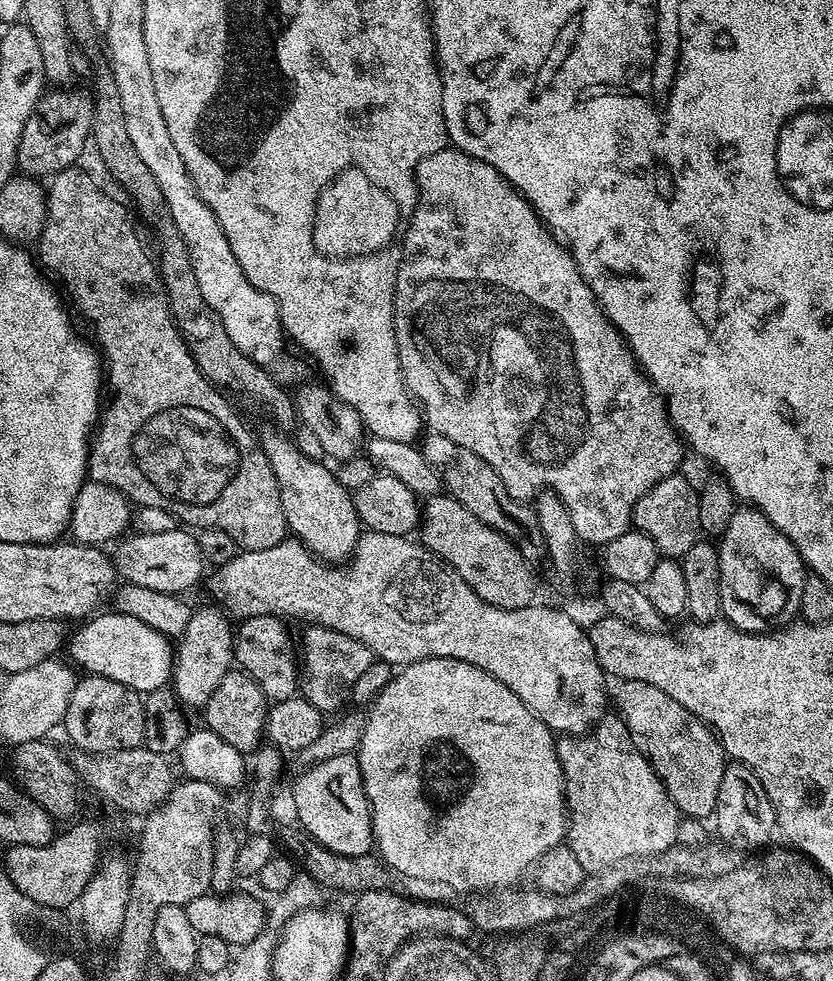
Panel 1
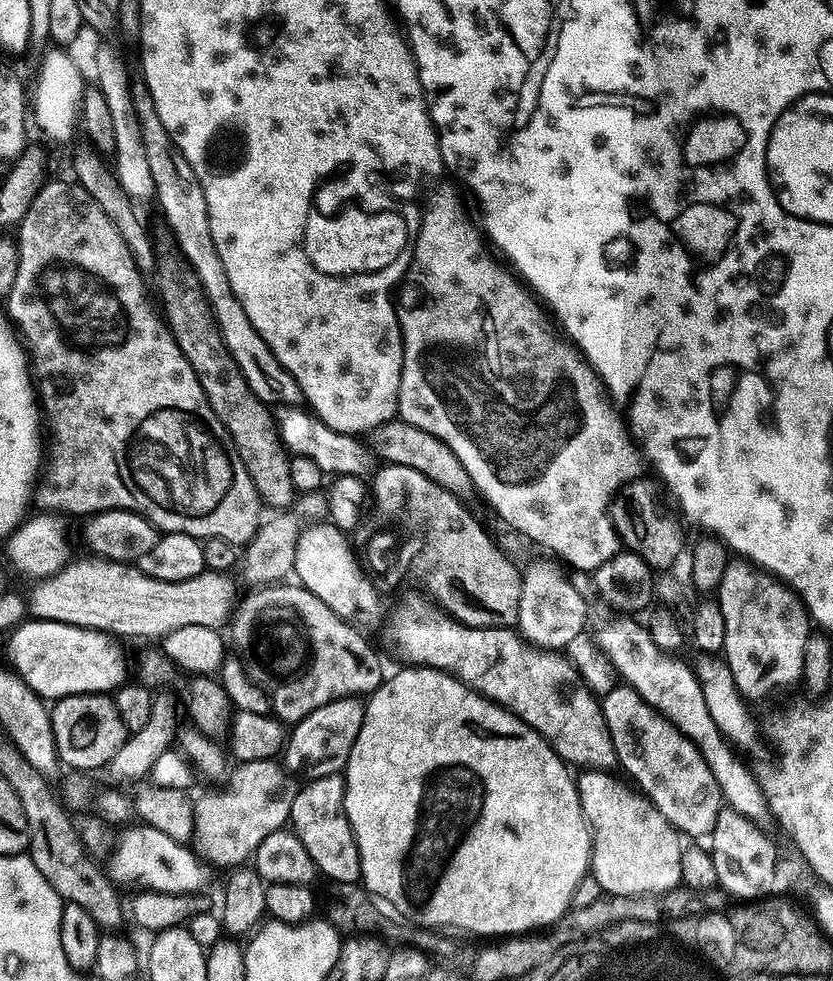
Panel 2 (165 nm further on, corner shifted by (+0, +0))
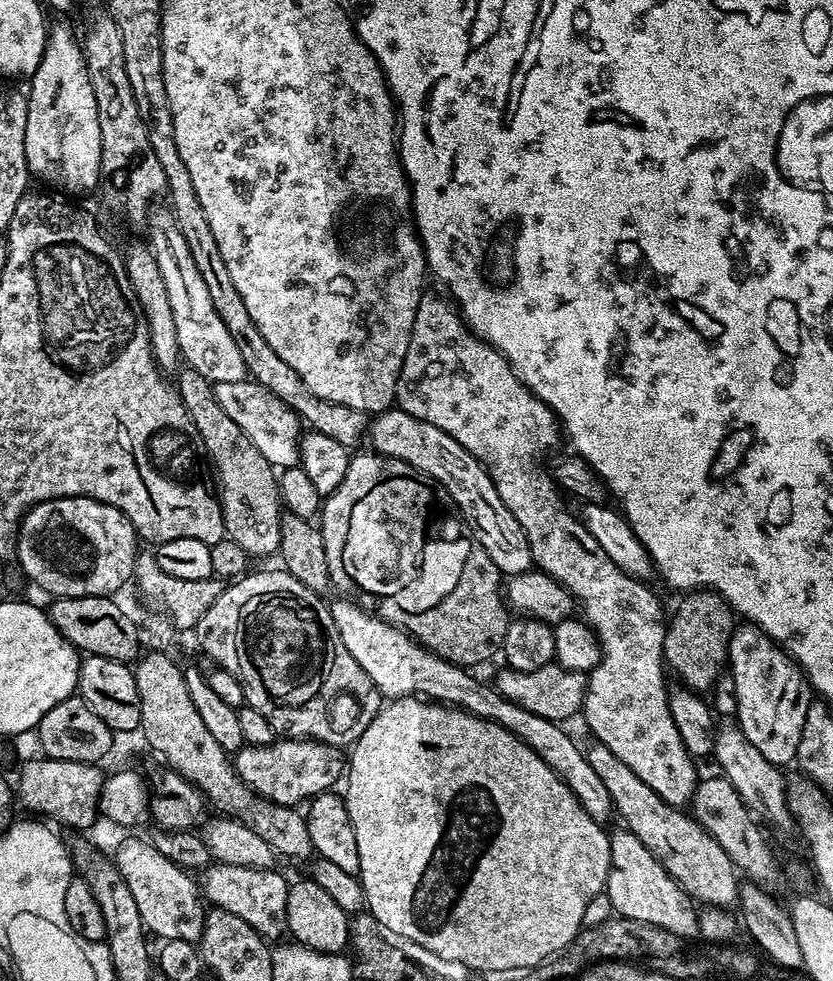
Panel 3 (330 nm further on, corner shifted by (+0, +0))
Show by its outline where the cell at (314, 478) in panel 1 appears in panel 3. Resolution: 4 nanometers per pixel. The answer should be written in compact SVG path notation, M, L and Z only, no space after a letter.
M336 600L331 601L330 607L334 622L338 626L338 634L342 638L342 646L346 646L346 650L350 650L351 656L354 657L354 662L358 662L358 666L362 666L362 670L366 670L366 675L370 678L370 682L374 682L381 697L388 700L400 700L403 696L423 698L429 702L460 708L464 712L469 712L471 716L489 720L510 730L510 734L514 734L522 742L526 742L526 746L530 746L534 750L534 754L538 754L538 758L542 758L542 762L546 762L546 766L550 766L561 776L568 789L576 795L578 802L586 810L586 814L590 814L590 818L594 818L601 826L607 825L607 820L613 818L614 807L610 798L610 790L606 790L602 778L598 778L594 766L590 766L585 749L583 747L580 749L572 741L572 736L564 729L567 727L563 723L550 718L542 718L538 714L530 714L530 710L507 700L489 681L487 684L486 681L471 676L468 673L471 671L467 667L452 664L448 660L443 660L442 657L434 655L419 640L409 636L403 628L380 619L379 616L361 607L359 603L351 604L348 600Z

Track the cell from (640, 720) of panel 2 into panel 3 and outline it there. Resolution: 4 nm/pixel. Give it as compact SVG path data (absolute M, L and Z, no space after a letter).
M425 294L420 298L420 305L418 306L418 314L414 318L414 330L410 334L410 346L406 350L406 358L402 362L402 370L400 377L396 383L396 395L394 397L398 408L408 415L412 415L416 419L421 419L422 422L428 422L431 426L436 426L438 429L445 431L450 438L454 438L462 445L474 459L483 464L494 482L494 486L498 490L498 498L502 498L502 502L506 502L506 510L510 510L510 514L514 514L514 518L518 518L518 526L522 526L522 530L526 534L526 538L530 542L530 550L532 551L533 565L539 571L545 572L548 576L556 580L557 583L564 585L573 597L578 601L578 608L584 611L583 619L586 621L589 628L596 633L597 640L600 641L600 646L603 652L599 664L592 669L588 676L588 692L584 695L584 707L582 709L582 720L588 723L588 728L593 732L595 743L606 746L606 750L611 750L613 754L618 754L618 758L622 758L622 762L626 762L626 766L630 766L630 770L634 770L634 774L638 774L638 778L642 778L642 782L646 782L646 786L650 786L650 790L654 790L660 795L668 804L672 804L678 809L683 809L685 806L691 805L693 796L696 795L696 785L698 783L698 775L696 776L697 761L686 750L686 746L682 742L682 734L678 734L678 726L674 726L674 718L670 714L670 706L668 705L668 693L670 691L669 685L664 685L664 672L666 676L666 665L662 659L664 655L664 633L666 631L666 612L660 609L660 600L647 587L647 583L635 580L632 576L627 576L621 568L614 566L614 562L606 554L606 550L602 550L602 546L598 546L598 542L594 540L594 534L590 534L590 530L586 530L584 522L581 517L574 511L568 512L568 508L564 505L565 497L562 495L561 489L558 487L547 471L540 469L540 463L544 460L544 455L555 446L559 440L562 440L562 425L557 420L556 415L552 413L552 408L546 402L538 399L525 384L516 376L516 372L512 368L512 363L501 354L497 348L493 348L487 340L476 335L471 328L466 326L466 321L460 315L455 303L451 299L445 298L443 300L440 296L431 296Z

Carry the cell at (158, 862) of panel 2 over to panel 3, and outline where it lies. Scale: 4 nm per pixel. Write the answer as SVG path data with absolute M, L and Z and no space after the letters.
M212 862L203 869L204 882L202 880L202 896L209 905L224 908L230 914L238 914L250 927L256 929L261 936L273 938L272 936L285 935L288 927L286 918L286 898L290 887L289 881L284 881L284 876L272 868L251 868L250 866L230 866Z

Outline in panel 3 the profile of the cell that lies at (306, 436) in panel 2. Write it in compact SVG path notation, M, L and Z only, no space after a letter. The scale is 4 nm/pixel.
M251 378L238 382L218 382L213 384L212 389L214 398L218 398L218 406L222 406L222 411L242 429L242 434L246 434L246 438L250 438L250 442L254 442L254 446L258 446L258 451L262 453L262 458L266 458L266 462L270 462L277 470L299 465L300 444L298 441L302 436L302 424L294 409L286 406L286 402L282 402L282 398L278 398L278 394L270 394L270 390L266 390L266 386L262 386L257 380Z

